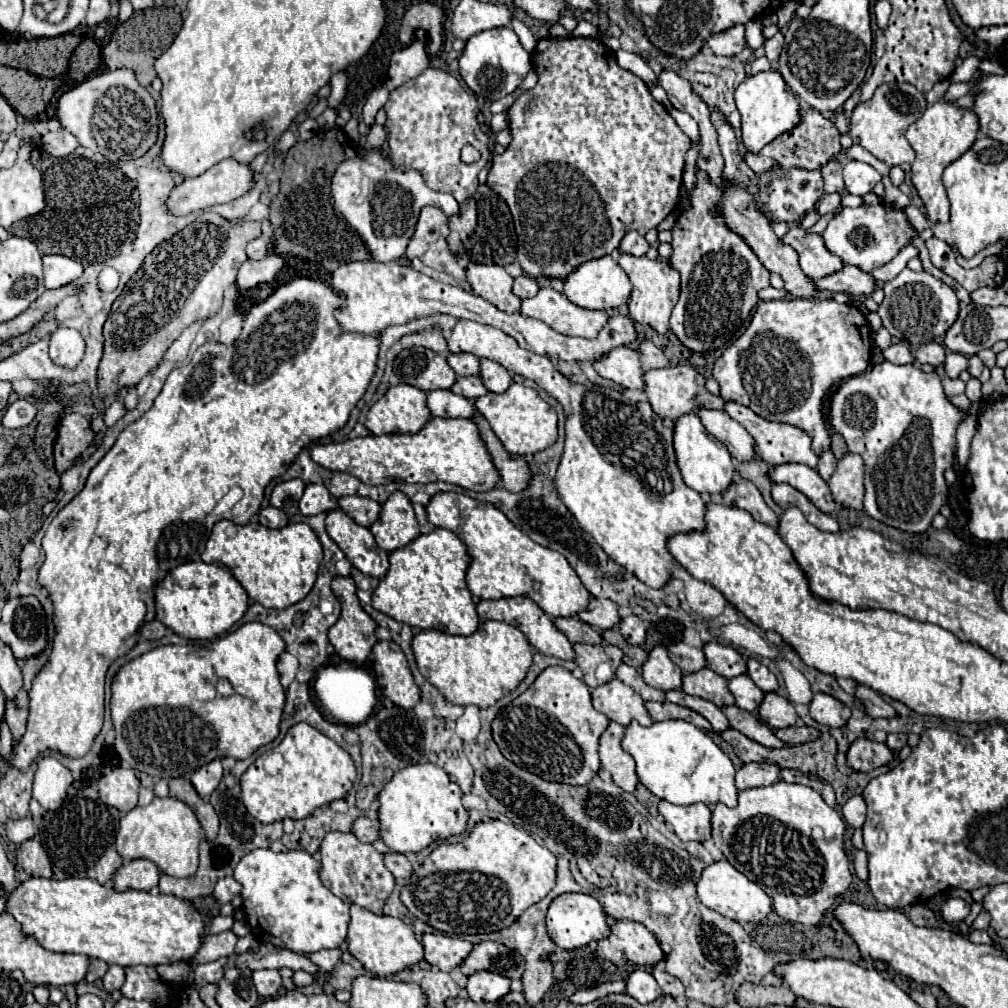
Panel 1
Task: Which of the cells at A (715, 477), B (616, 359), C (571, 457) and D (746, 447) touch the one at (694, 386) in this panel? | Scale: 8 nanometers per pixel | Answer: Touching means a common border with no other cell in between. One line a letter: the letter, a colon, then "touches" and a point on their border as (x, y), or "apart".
A: touches (683, 415)
B: touches (643, 381)
C: touches (651, 407)
D: touches (707, 407)

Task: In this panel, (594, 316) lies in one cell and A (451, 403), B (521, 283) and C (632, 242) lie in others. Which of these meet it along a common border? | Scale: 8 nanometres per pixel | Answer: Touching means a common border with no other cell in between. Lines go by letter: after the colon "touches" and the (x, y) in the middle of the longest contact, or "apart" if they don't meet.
A: apart
B: touches (530, 296)
C: apart

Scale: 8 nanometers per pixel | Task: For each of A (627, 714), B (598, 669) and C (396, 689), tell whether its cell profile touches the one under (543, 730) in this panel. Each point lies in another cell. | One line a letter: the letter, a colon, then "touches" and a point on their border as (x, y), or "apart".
A: touches (596, 708)
B: touches (584, 682)
C: apart

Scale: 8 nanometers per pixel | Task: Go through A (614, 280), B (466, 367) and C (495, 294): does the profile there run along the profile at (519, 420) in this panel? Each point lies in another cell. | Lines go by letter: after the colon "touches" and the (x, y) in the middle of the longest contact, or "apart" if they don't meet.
A: apart
B: apart
C: apart

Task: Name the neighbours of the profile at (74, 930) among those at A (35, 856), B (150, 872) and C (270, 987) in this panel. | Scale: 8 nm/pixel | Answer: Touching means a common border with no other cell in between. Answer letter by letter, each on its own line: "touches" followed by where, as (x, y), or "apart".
A: touches (40, 875)
B: touches (131, 889)
C: apart

